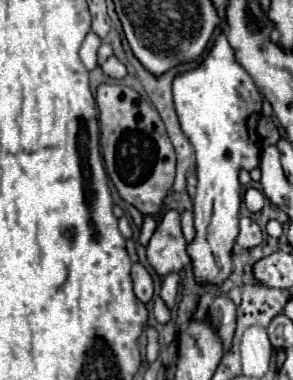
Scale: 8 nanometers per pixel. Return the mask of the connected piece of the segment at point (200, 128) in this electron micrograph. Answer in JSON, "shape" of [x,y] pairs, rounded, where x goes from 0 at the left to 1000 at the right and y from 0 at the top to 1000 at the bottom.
{"shape":[[[747,92],[734,103],[734,118],[727,129],[713,134],[713,145],[700,150],[700,161],[659,182],[659,187],[638,187],[611,203],[597,203],[590,213],[590,266],[597,266],[597,287],[604,287],[604,303],[611,303],[611,324],[618,324],[618,339],[625,350],[645,361],[659,392],[666,392],[666,413],[672,413],[672,466],[679,466],[679,482],[672,482],[672,503],[666,503],[666,524],[659,524],[659,571],[666,571],[666,624],[659,634],[638,645],[638,666],[652,671],[652,697],[659,697],[659,718],[666,718],[666,739],[686,745],[686,750],[754,750],[761,739],[782,734],[788,713],[795,713],[795,687],[788,687],[788,666],[795,666],[795,645],[802,645],[802,629],[816,618],[816,539],[823,539],[823,487],[809,476],[809,455],[816,445],[870,445],[884,439],[884,361],[877,361],[877,313],[884,313],[884,297],[891,297],[891,245],[884,234],[870,229],[863,208],[843,197],[843,187],[816,171],[816,161],[802,155],[802,134],[795,124],[782,118],[775,97],[768,92]]]}

